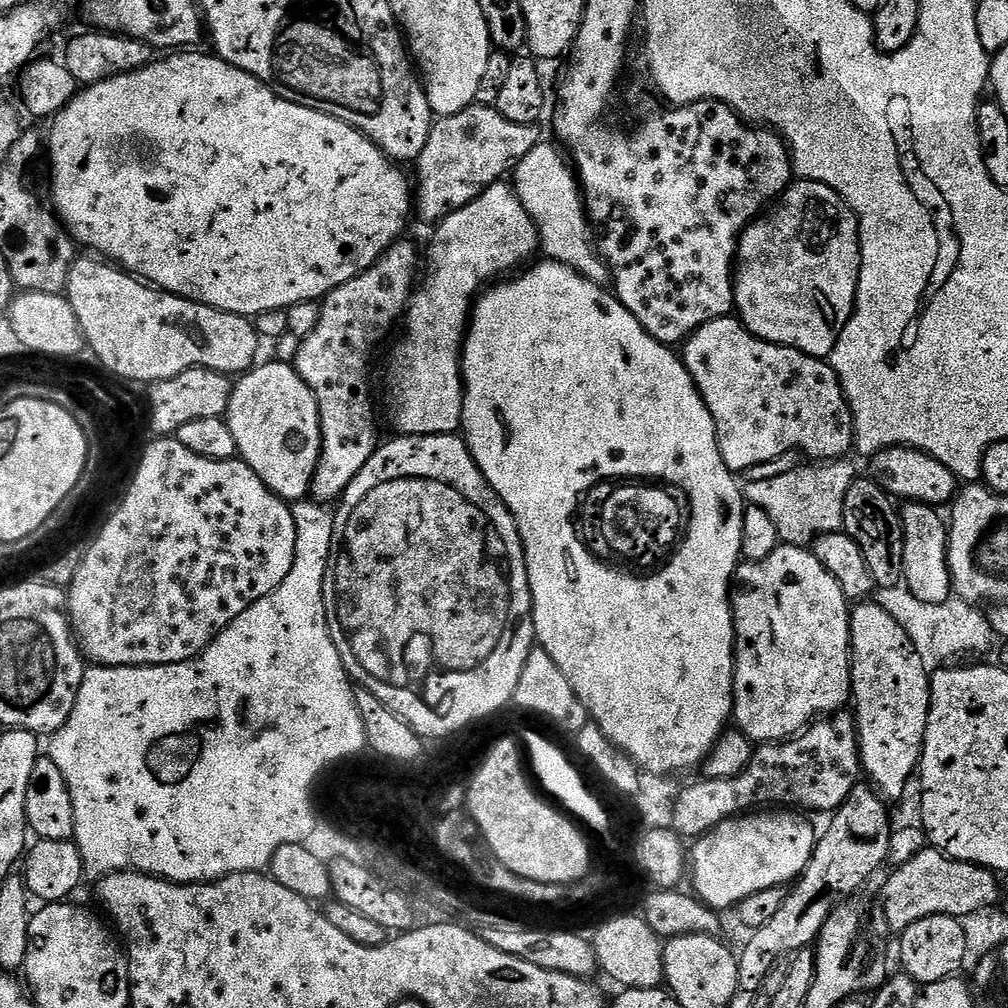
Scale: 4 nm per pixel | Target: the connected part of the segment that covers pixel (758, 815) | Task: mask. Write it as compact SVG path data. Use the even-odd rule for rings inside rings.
M770 808L718 823L690 848L690 880L692 876L695 895L704 904L724 912L726 908L737 907L750 894L795 881L816 848L818 832L809 820L793 809Z

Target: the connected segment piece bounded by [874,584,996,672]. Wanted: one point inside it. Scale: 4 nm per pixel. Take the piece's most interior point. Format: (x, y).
(940, 632)

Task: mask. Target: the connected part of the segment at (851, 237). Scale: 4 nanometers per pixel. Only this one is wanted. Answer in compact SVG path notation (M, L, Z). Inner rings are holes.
M797 179L789 184L788 189L767 209L766 214L761 214L744 229L738 241L738 263L734 268L734 283L732 293L736 299L734 305L735 315L754 335L771 344L781 344L787 348L797 348L807 356L831 357L834 346L856 308L856 291L860 281L860 223L856 220L852 208L834 188L822 182Z

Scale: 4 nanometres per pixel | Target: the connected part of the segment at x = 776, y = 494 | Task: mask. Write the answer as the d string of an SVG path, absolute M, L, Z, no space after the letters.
M851 459L808 462L805 468L780 472L769 480L752 480L742 488L748 504L762 506L777 528L781 541L797 546L811 545L816 537L827 532L839 532L844 527L844 499L858 472Z

